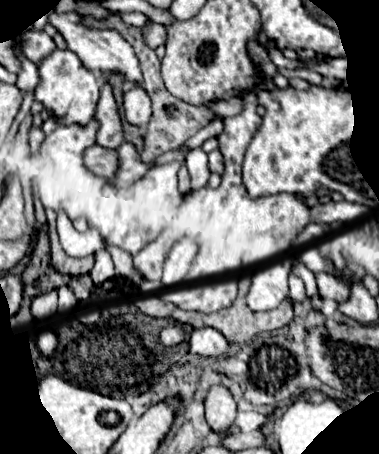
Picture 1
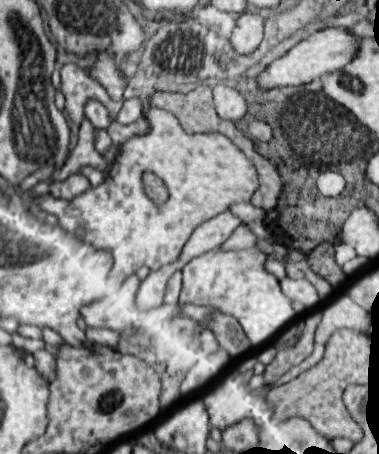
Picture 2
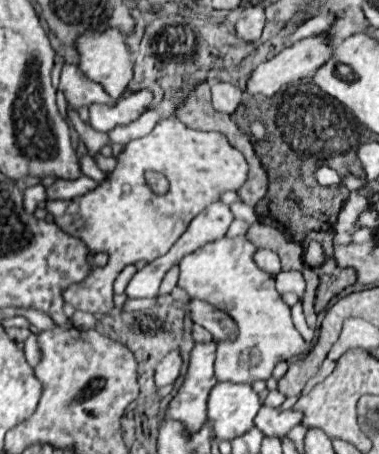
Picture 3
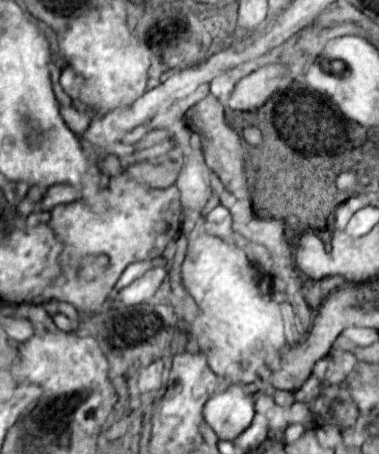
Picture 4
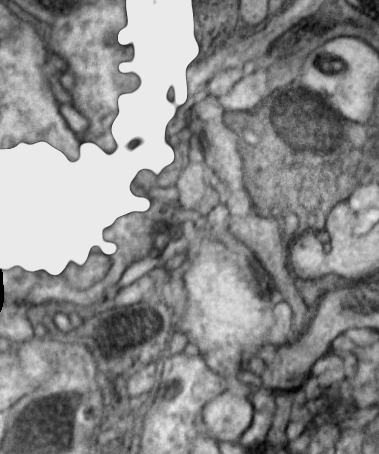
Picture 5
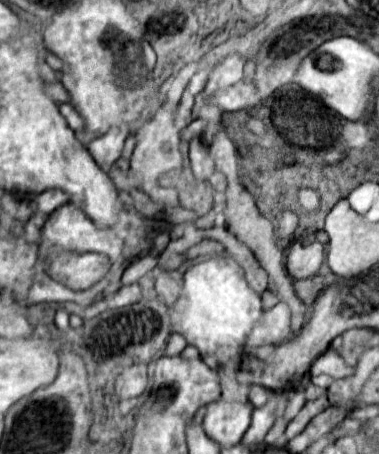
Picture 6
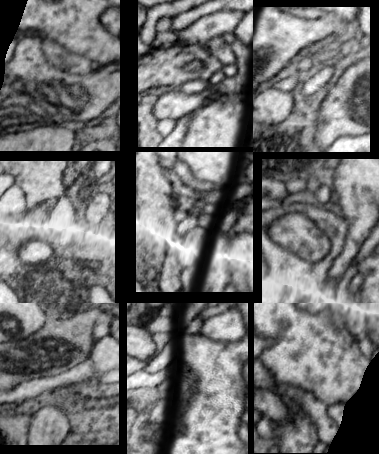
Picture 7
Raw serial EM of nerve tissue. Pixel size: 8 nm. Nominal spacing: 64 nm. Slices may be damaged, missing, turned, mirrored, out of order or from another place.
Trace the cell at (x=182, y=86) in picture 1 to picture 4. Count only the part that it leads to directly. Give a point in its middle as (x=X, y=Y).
(x=62, y=427)

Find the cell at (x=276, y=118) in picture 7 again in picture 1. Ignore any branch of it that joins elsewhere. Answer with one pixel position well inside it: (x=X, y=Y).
(x=137, y=111)

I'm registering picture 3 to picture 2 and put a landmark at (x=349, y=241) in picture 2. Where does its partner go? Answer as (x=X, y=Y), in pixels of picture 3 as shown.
(x=342, y=229)

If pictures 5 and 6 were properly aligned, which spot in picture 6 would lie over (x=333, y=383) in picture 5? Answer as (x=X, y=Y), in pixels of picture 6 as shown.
(x=333, y=383)

